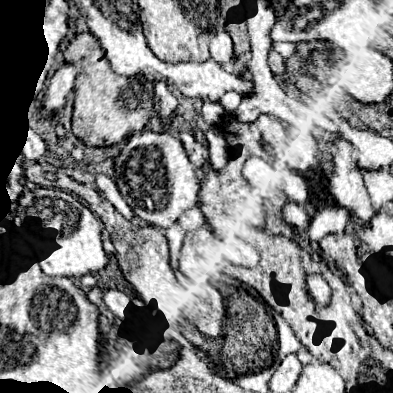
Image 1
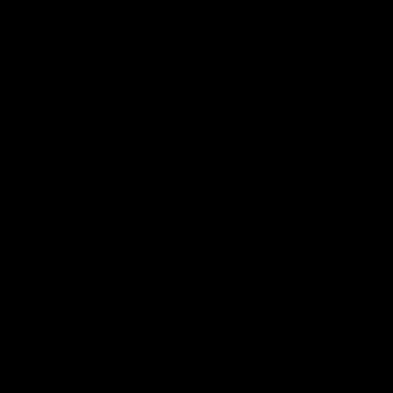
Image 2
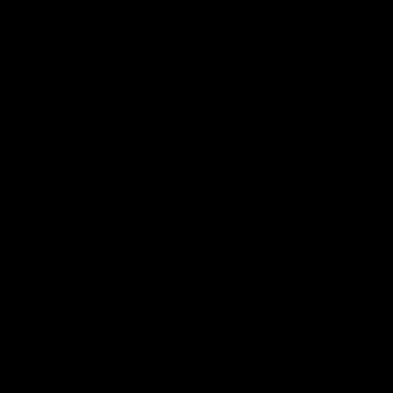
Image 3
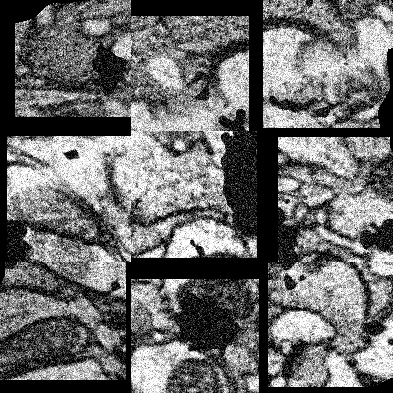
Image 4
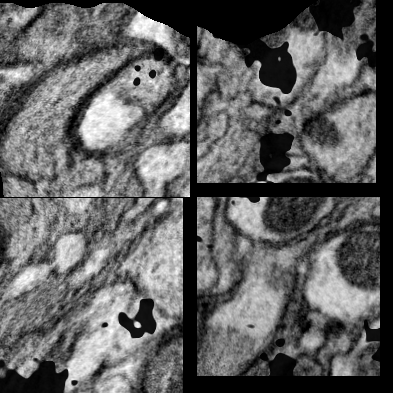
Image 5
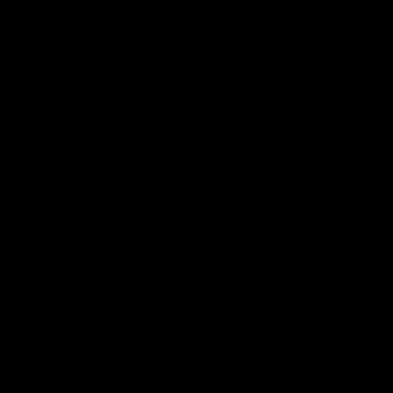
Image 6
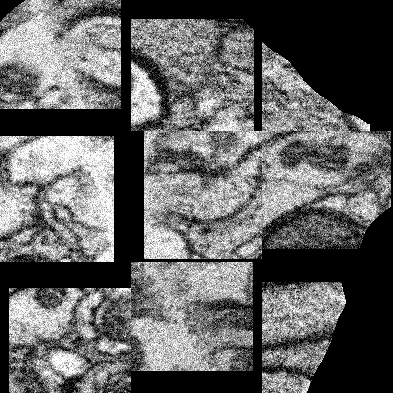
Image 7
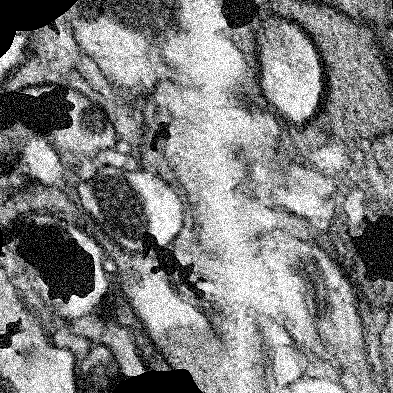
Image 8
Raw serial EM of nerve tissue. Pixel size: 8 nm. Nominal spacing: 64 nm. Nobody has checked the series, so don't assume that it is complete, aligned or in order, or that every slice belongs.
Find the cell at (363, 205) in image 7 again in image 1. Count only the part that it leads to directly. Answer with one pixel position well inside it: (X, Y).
(284, 379)

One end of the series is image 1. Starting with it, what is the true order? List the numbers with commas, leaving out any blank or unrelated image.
1, 5, 4, 8, 7

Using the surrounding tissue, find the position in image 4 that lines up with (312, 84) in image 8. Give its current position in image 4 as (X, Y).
(243, 59)

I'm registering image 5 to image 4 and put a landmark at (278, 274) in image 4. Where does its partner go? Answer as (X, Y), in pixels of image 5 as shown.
(321, 167)

